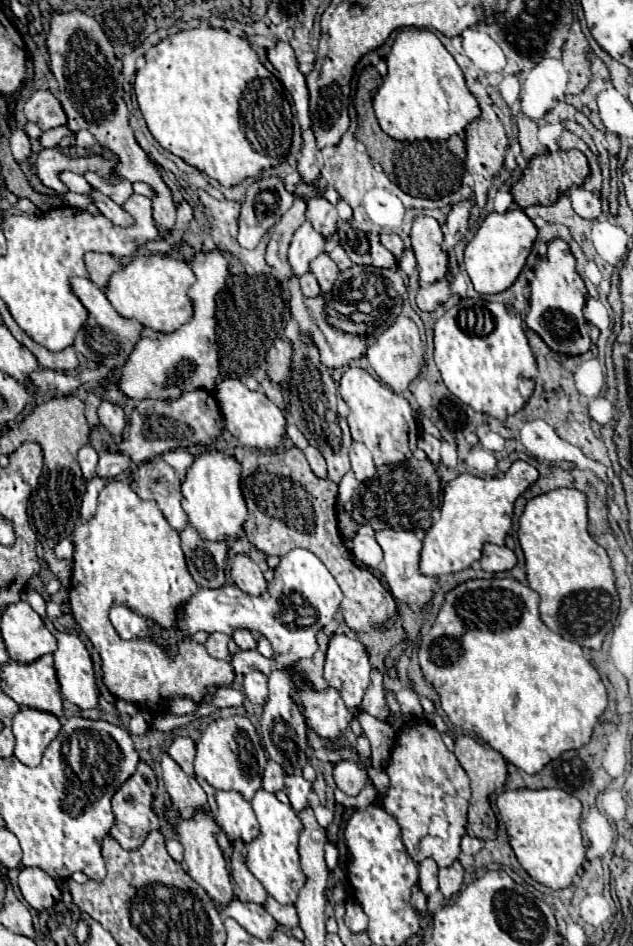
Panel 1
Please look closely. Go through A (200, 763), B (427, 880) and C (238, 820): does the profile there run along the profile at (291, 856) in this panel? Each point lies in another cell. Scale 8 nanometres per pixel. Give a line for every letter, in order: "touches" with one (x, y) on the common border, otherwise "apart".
A: touches (255, 794)
B: apart
C: touches (256, 822)

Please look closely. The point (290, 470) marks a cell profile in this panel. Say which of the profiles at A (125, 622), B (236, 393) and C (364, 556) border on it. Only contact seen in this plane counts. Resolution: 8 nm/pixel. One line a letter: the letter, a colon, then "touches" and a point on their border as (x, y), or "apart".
A: touches (325, 567)
B: touches (257, 449)
C: touches (354, 556)

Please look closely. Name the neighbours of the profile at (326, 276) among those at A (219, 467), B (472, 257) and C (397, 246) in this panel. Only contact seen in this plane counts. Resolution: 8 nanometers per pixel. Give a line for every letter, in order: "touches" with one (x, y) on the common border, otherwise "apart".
A: apart
B: apart
C: apart

